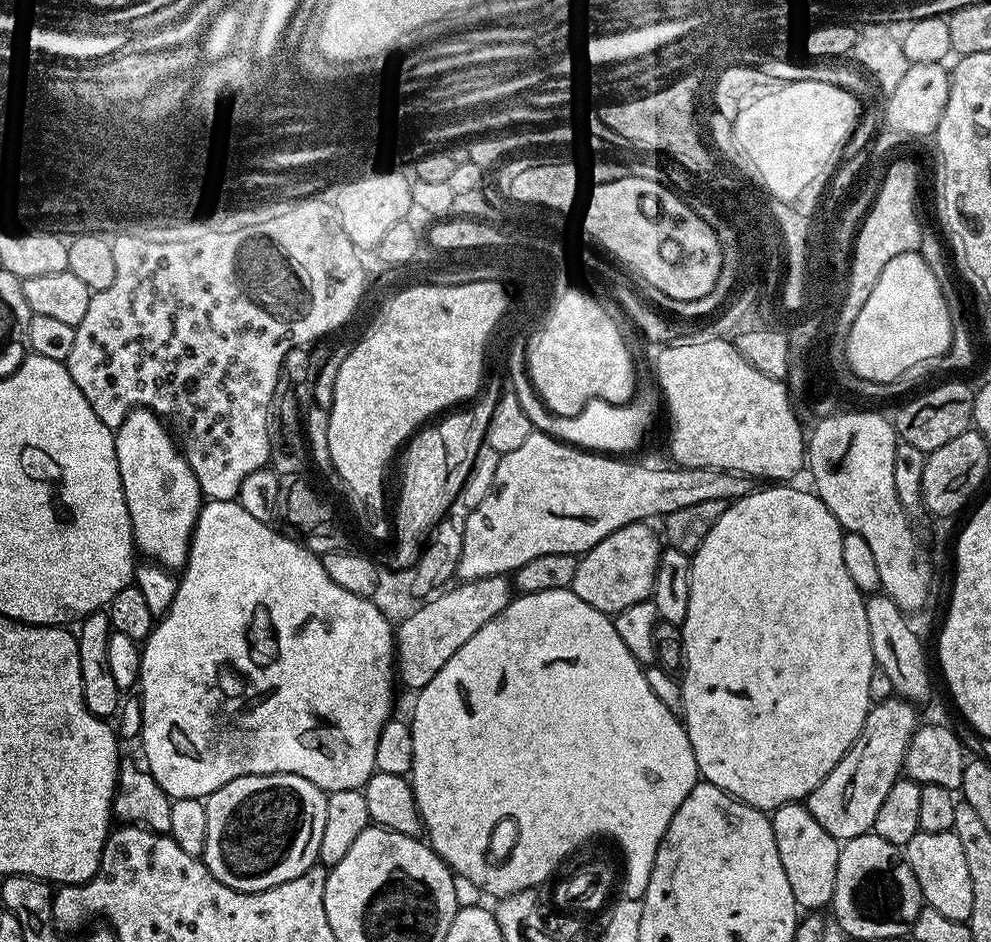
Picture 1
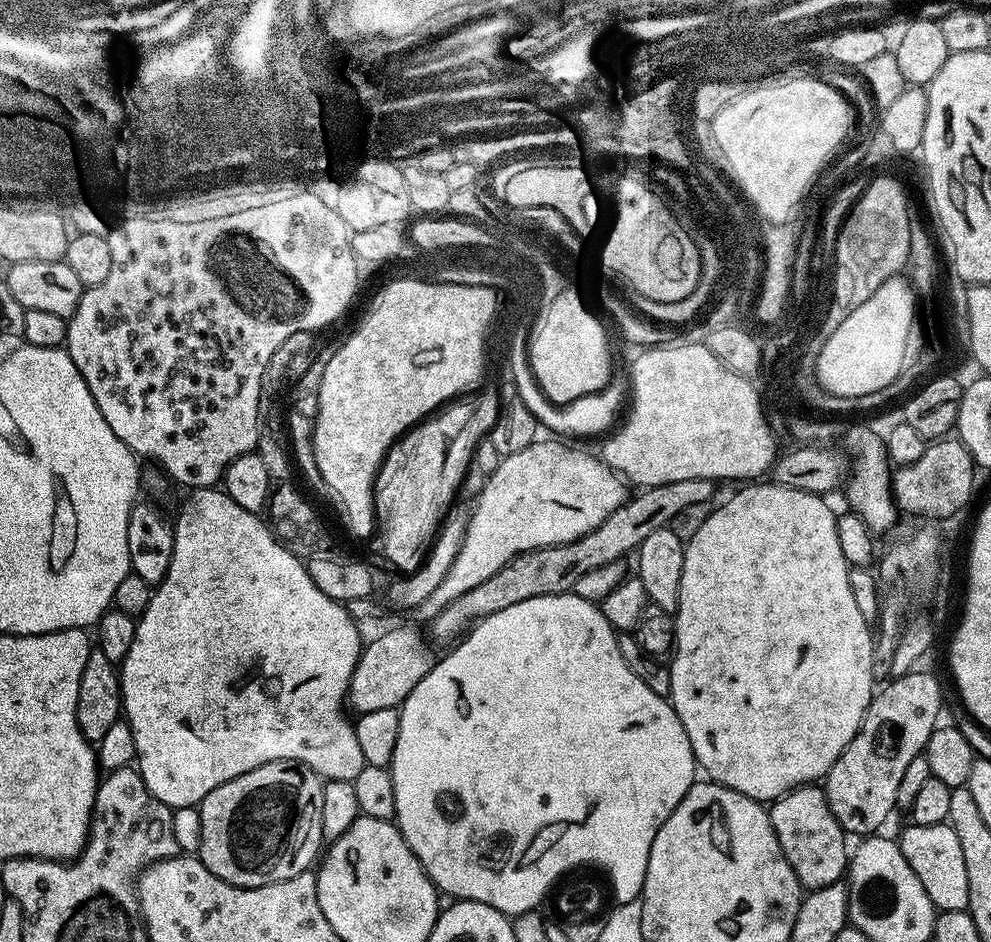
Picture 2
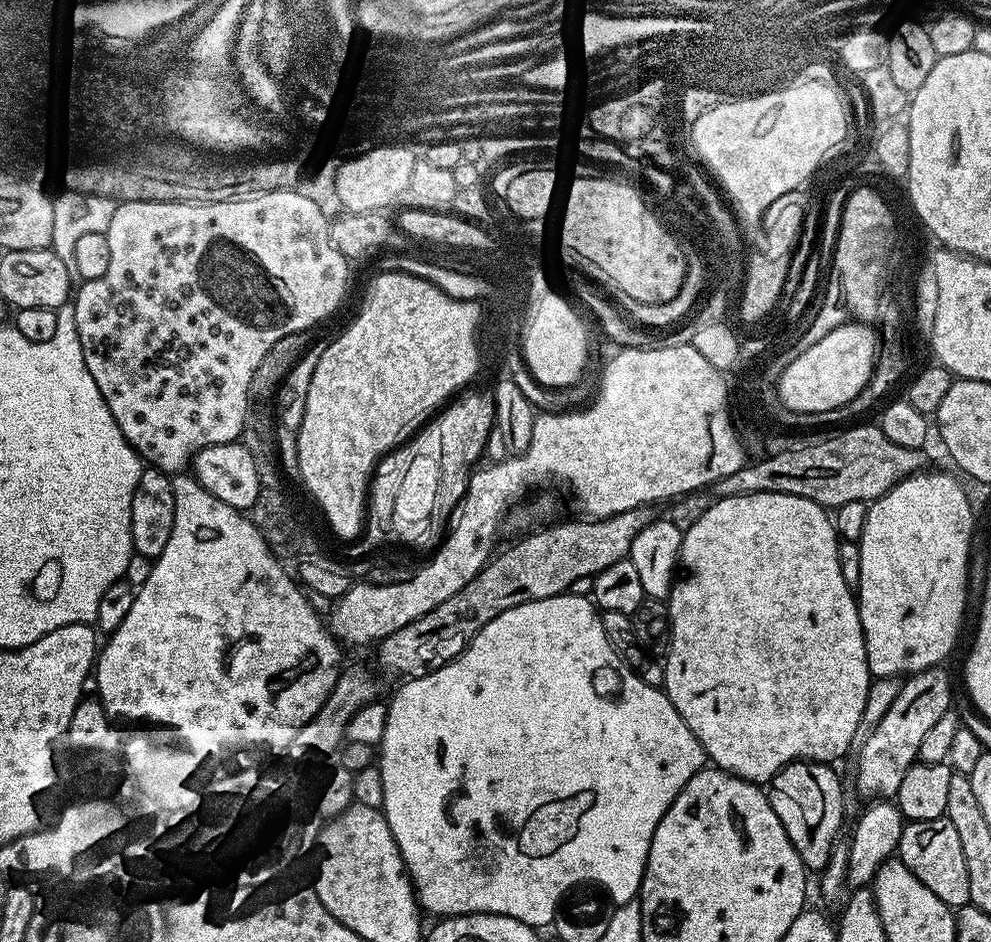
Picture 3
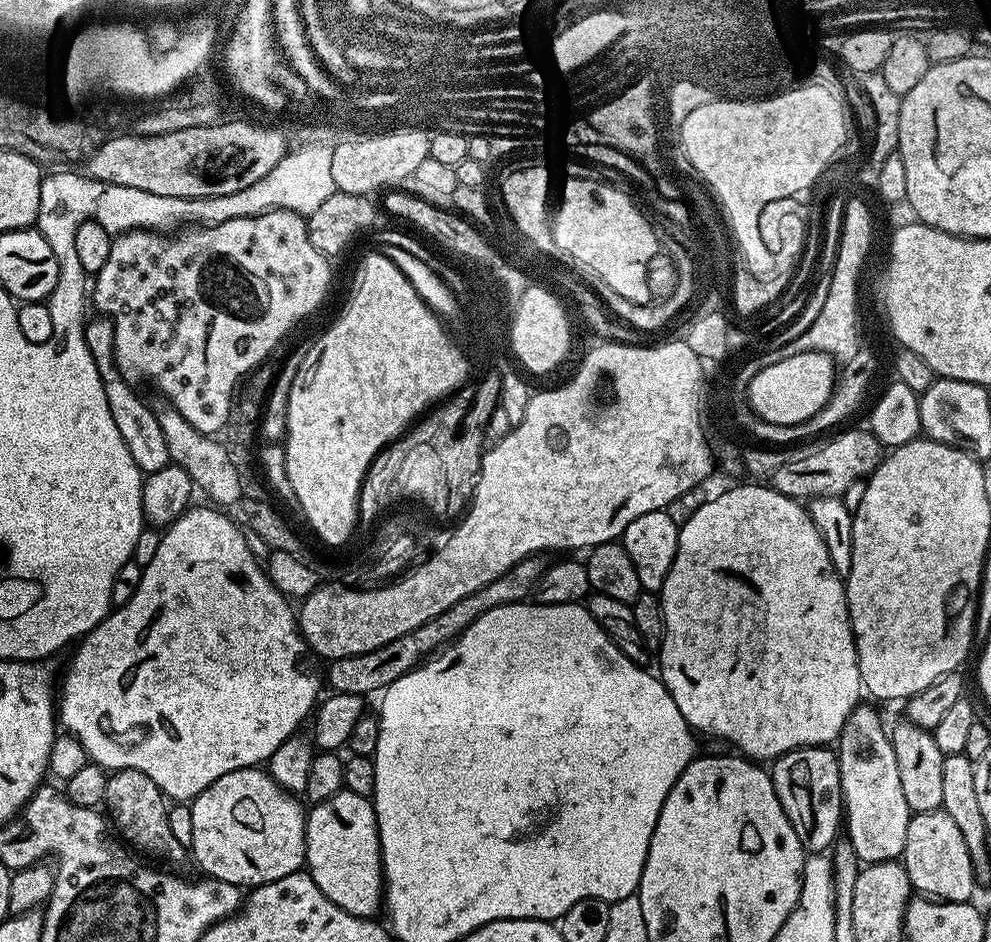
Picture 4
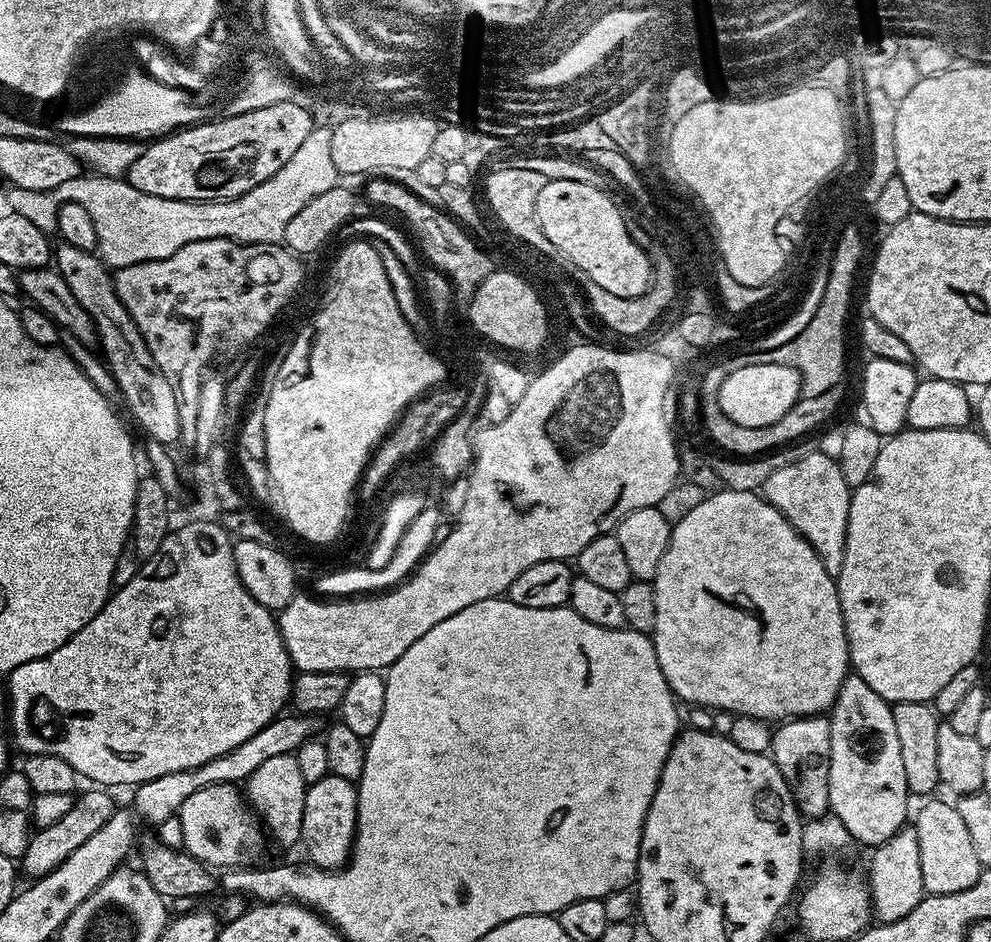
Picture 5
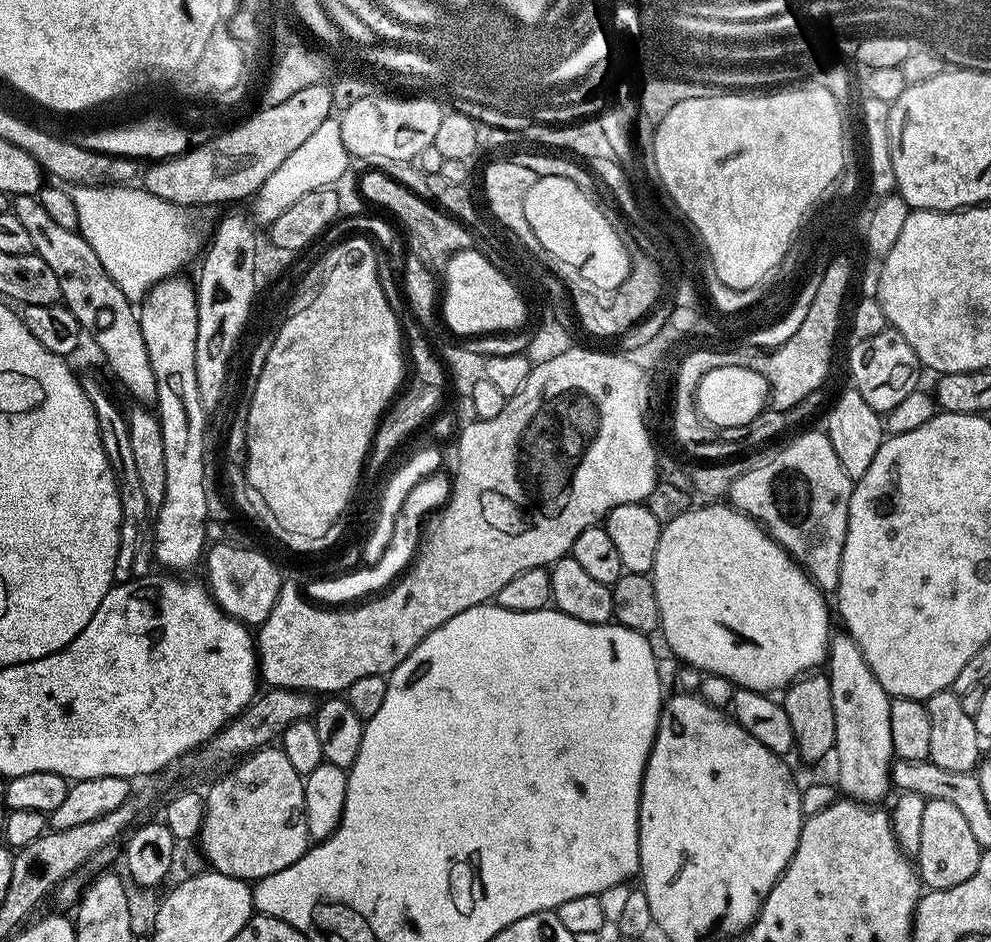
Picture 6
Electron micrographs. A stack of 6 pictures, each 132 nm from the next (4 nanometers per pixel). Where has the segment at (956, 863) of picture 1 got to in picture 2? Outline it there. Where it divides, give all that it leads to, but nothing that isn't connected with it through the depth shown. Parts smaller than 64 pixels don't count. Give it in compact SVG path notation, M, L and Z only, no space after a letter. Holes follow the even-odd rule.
M945 822L934 826L918 826L909 823L908 829L898 836L898 843L906 862L910 864L918 876L926 894L930 896L930 902L940 912L946 910L965 910L968 907L968 887L966 886L966 858L962 858L962 845L958 842L958 834L954 834L951 824Z

